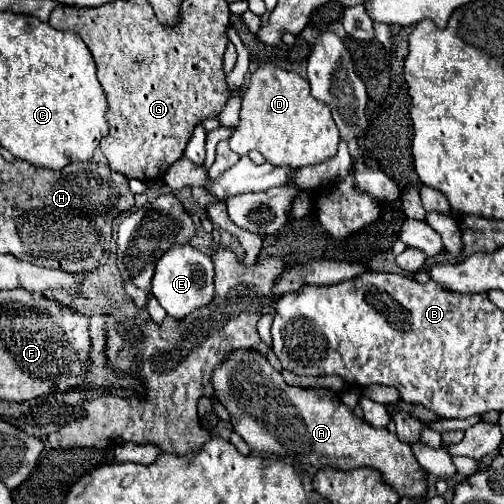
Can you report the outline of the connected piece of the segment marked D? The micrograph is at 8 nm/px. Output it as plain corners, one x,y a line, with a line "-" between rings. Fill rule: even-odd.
262,63
252,73
250,85
244,91
240,121
228,143
238,155
248,155
256,149
272,165
304,167
334,157
338,141
338,127
332,119
330,107
312,97
308,81
274,63

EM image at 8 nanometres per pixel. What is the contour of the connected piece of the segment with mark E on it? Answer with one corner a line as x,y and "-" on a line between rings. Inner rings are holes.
176,243
172,251
164,253
160,257
160,263
156,263
156,273
152,279
152,293
158,299
158,303
166,309
168,315
182,319
190,315
194,309
204,307
214,297
214,283
212,283
212,261
202,251
194,249
190,243

